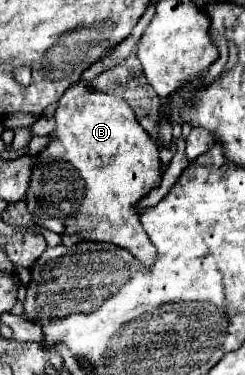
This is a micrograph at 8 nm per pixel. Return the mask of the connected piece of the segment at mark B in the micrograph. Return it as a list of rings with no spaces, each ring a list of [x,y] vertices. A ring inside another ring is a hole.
[[[82,83],[74,85],[60,97],[54,117],[54,139],[38,155],[32,183],[26,193],[26,205],[34,217],[34,223],[60,235],[80,235],[82,241],[104,241],[128,249],[146,269],[152,269],[152,265],[156,263],[156,247],[144,233],[138,203],[162,181],[158,145],[136,121],[134,111],[124,99],[112,93],[90,91]]]

